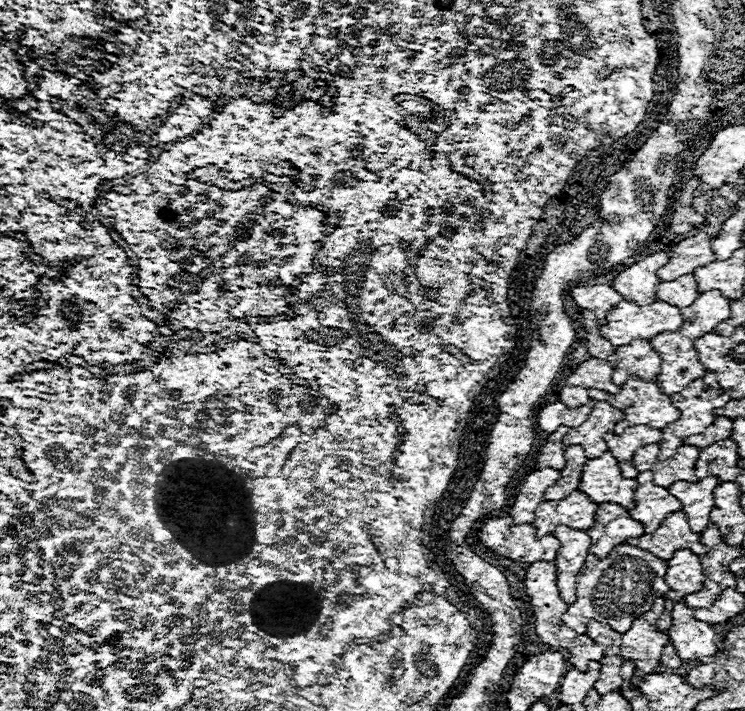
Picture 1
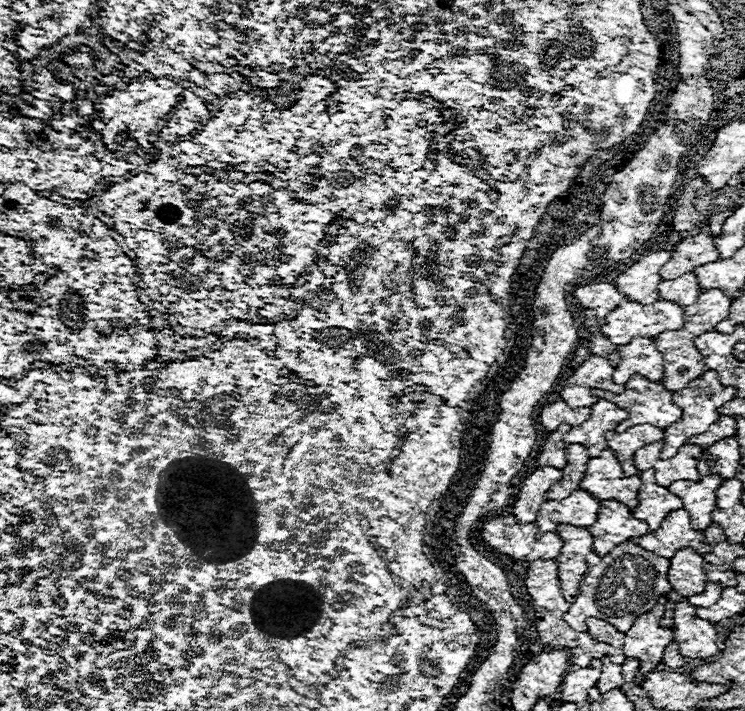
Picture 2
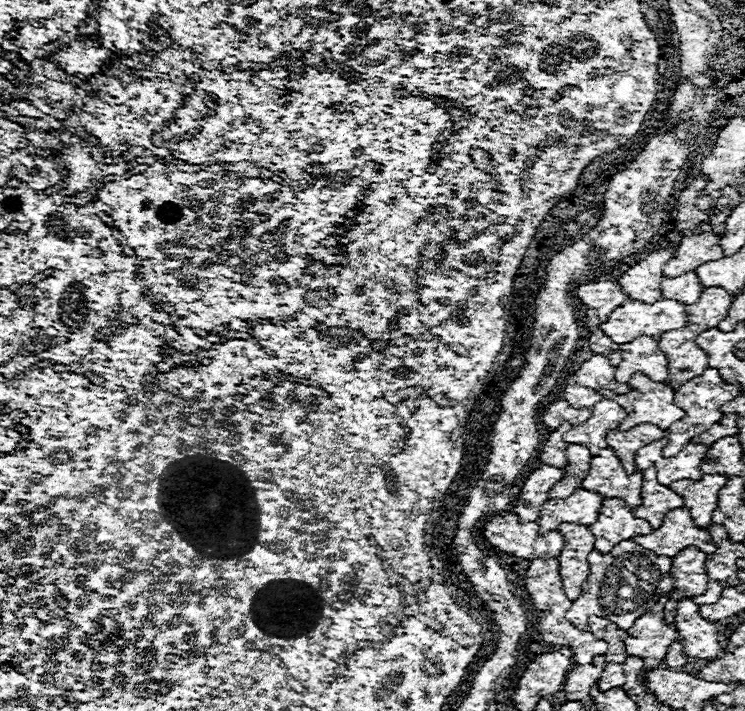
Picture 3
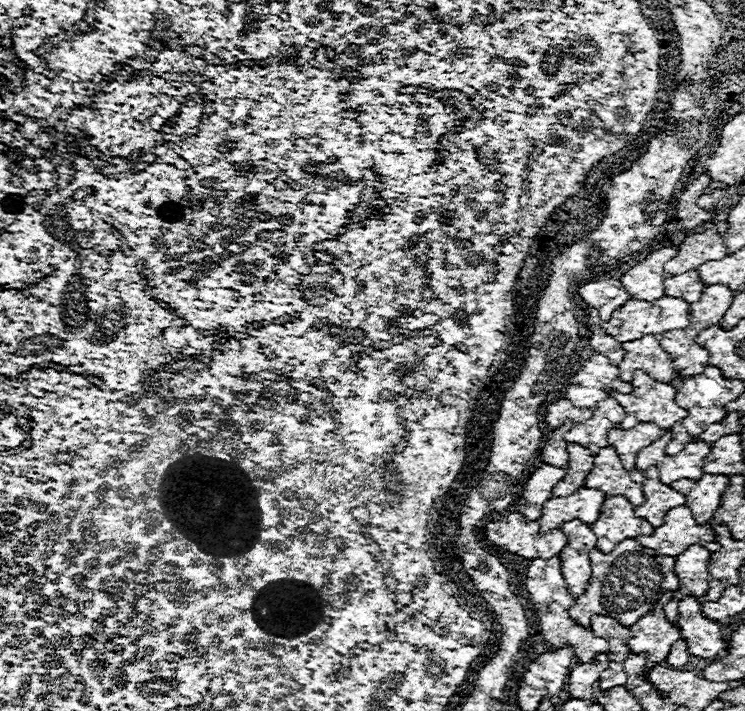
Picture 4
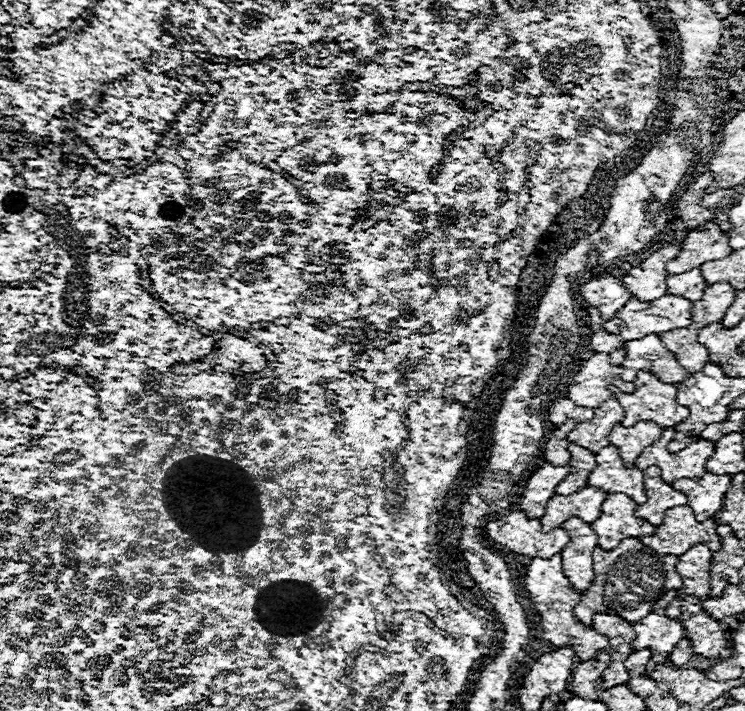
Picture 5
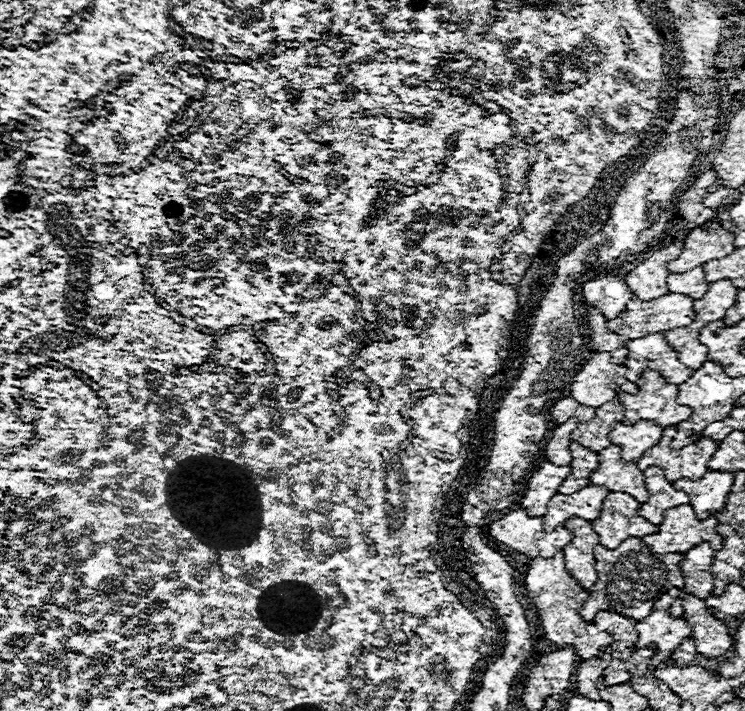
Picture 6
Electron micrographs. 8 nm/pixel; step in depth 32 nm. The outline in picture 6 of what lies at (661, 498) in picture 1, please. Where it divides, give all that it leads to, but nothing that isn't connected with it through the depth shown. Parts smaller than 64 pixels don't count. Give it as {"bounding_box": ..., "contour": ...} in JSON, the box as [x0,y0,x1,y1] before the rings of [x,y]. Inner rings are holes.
{"bounding_box":[638,466,690,524],"contour":[[[650,466],[644,470],[644,480],[648,486],[648,502],[644,502],[638,510],[638,514],[648,520],[650,524],[662,524],[662,514],[668,508],[680,506],[680,504],[688,504],[690,498],[688,494],[684,494],[682,490],[676,490],[672,486],[672,482],[668,482],[664,478],[664,470],[658,466]]]}

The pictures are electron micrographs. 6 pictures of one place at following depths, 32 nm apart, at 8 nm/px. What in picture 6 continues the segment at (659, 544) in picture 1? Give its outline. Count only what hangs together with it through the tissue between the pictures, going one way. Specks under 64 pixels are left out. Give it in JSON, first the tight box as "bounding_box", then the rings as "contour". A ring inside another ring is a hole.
{"bounding_box":[642,506,722,554],"contour":[[[676,506],[664,514],[658,532],[652,534],[652,538],[642,538],[642,542],[656,554],[684,554],[700,542],[708,542],[712,550],[720,550],[722,538],[716,534],[716,526],[718,522],[714,516],[698,520],[692,506]]]}

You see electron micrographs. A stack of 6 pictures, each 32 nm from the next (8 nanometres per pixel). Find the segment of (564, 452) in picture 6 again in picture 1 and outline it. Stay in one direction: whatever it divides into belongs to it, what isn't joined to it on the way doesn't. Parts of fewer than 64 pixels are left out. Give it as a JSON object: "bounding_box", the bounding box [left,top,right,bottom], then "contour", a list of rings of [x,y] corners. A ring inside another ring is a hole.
{"bounding_box":[536,426,568,470],"contour":[[[560,426],[560,430],[556,430],[554,434],[550,434],[546,438],[546,444],[540,448],[538,458],[536,458],[536,468],[556,468],[562,470],[566,460],[564,460],[564,444],[562,438],[564,434],[568,434],[568,426]]]}

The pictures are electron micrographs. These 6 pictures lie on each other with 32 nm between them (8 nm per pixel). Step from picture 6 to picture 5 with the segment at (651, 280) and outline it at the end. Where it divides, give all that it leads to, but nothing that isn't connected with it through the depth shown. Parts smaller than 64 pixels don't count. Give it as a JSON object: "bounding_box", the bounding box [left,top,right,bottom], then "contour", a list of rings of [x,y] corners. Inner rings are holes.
{"bounding_box":[624,244,680,302],"contour":[[[680,244],[674,246],[666,246],[656,250],[650,258],[646,258],[640,266],[632,268],[624,278],[624,286],[628,288],[628,292],[644,302],[652,302],[660,296],[666,294],[666,278],[668,272],[664,270],[666,262],[676,258],[680,254]]]}

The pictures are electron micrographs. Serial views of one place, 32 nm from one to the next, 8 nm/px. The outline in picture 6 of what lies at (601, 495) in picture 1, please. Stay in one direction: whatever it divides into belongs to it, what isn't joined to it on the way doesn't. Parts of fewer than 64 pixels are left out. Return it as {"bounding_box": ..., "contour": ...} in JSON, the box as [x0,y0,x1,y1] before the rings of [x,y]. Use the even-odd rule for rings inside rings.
{"bounding_box":[590,444,648,504],"contour":[[[614,444],[598,454],[600,466],[590,474],[590,484],[604,486],[608,492],[626,492],[644,504],[648,500],[648,490],[644,484],[644,474],[638,470],[636,462],[622,462],[620,448]]]}

